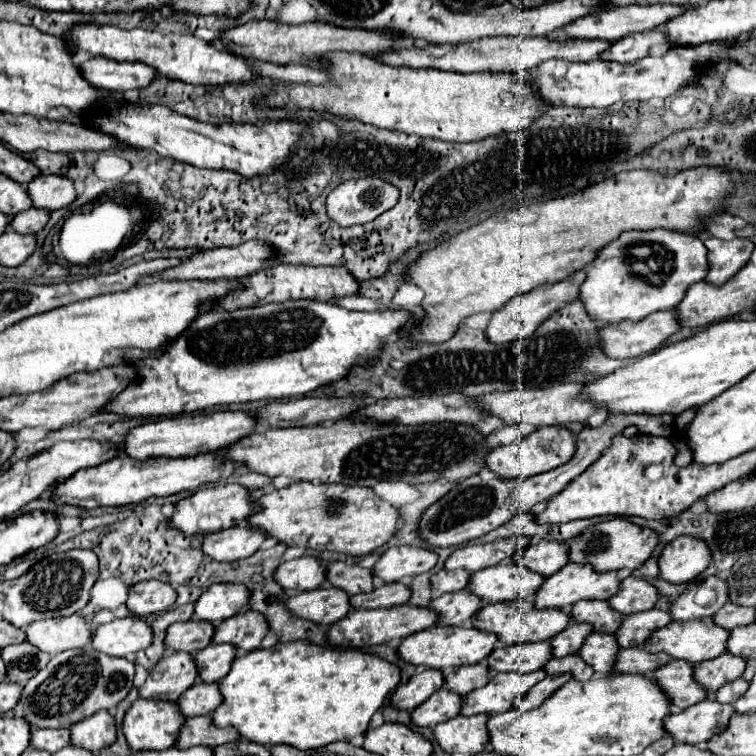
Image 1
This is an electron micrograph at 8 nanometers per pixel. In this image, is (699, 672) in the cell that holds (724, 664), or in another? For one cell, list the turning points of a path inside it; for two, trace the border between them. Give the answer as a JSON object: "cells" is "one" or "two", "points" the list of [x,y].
{"cells":"one","points":[[720,660],[703,669]]}

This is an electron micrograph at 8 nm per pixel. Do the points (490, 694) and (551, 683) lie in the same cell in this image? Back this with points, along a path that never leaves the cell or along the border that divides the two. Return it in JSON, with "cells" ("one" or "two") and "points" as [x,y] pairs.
{"cells":"two","points":[[515,707],[516,698],[527,693],[531,687],[534,687],[539,681],[543,681],[547,675]]}

